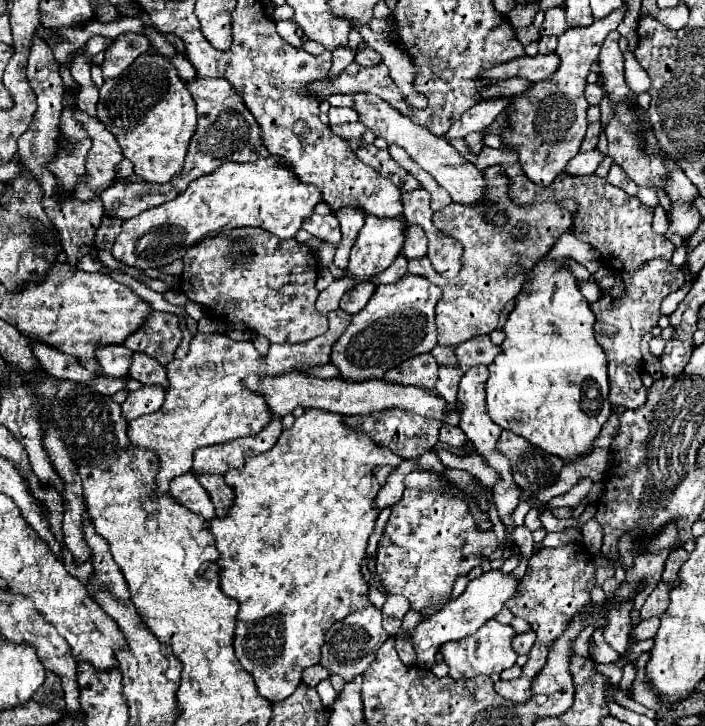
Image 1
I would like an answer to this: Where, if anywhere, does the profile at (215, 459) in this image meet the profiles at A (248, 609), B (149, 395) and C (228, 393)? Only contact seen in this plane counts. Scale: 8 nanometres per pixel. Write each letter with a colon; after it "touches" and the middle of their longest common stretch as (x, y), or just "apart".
A: touches (254, 454)
B: apart
C: touches (228, 441)

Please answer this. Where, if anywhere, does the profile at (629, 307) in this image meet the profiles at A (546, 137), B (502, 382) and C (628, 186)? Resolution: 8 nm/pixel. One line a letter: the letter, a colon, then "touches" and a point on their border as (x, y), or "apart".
A: apart
B: touches (603, 353)
C: apart

